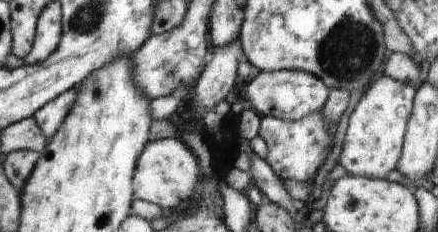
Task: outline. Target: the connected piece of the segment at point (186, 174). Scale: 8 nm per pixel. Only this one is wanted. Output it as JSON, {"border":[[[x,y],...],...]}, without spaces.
{"border":[[[175,137],[150,142],[140,158],[136,172],[136,198],[143,199],[163,208],[175,208],[189,200],[199,182],[199,158],[191,147]]]}

